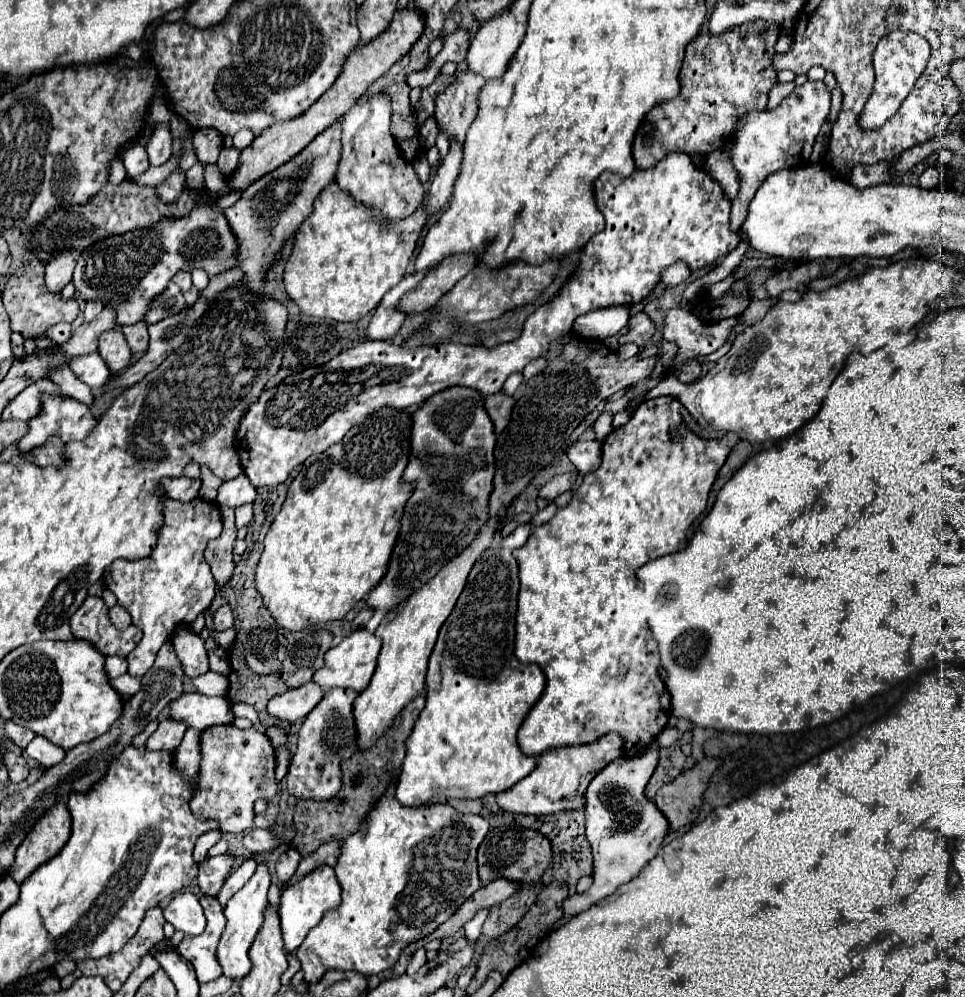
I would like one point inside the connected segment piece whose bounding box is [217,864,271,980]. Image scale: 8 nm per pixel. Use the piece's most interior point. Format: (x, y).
(244, 912)

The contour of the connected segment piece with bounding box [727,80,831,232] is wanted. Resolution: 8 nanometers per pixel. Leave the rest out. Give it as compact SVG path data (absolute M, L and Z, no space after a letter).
M807 80L803 86L797 86L775 110L749 112L745 118L737 122L735 132L727 142L733 168L739 174L739 194L731 202L733 232L739 232L739 226L745 220L751 198L755 196L757 188L769 174L781 168L809 164L813 142L821 130L821 124L829 116L829 100L831 100L831 92L827 90L823 80L817 80L817 82Z

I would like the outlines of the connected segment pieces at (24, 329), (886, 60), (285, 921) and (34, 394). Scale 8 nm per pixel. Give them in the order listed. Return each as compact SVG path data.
M41 260L27 262L25 266L21 266L19 270L15 270L9 276L9 280L3 288L3 304L11 318L11 330L19 332L23 338L31 338L31 340L45 336L45 332L57 322L71 324L79 314L79 304L75 298L63 298L61 292L49 292L45 288L43 272L45 272L45 264Z
M891 32L883 36L873 52L873 68L875 68L875 86L865 102L863 112L859 114L859 126L861 130L877 130L881 128L901 106L901 102L907 98L911 88L915 86L917 78L923 74L925 64L929 60L929 42L915 34L915 32Z
M321 866L317 870L313 870L311 874L307 874L301 882L287 886L281 894L281 904L279 904L279 918L281 918L281 934L283 934L283 946L287 952L293 952L301 946L301 942L305 940L305 936L309 934L311 928L315 928L323 914L327 910L337 908L341 902L341 886L335 878L333 868L329 866Z
M41 380L41 382L35 382L33 386L27 386L21 394L17 394L17 398L13 398L9 402L9 406L5 406L3 410L3 420L23 420L23 422L29 422L31 418L35 418L41 410L41 394L43 392L49 392L49 394L59 394L57 386L49 380Z

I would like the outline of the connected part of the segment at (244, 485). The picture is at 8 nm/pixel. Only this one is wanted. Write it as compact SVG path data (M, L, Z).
M245 474L223 482L219 488L219 496L217 496L217 502L229 508L239 508L253 500L255 500L255 488L249 482L249 478L245 478Z

